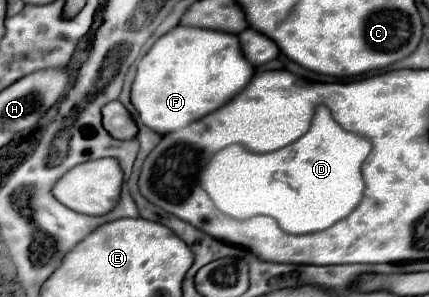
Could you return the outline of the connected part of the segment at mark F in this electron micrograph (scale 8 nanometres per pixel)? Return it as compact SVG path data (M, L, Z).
M176 26L158 38L148 54L138 62L130 102L144 126L158 134L168 134L224 106L240 90L244 90L252 72L254 68L240 54L236 34Z

